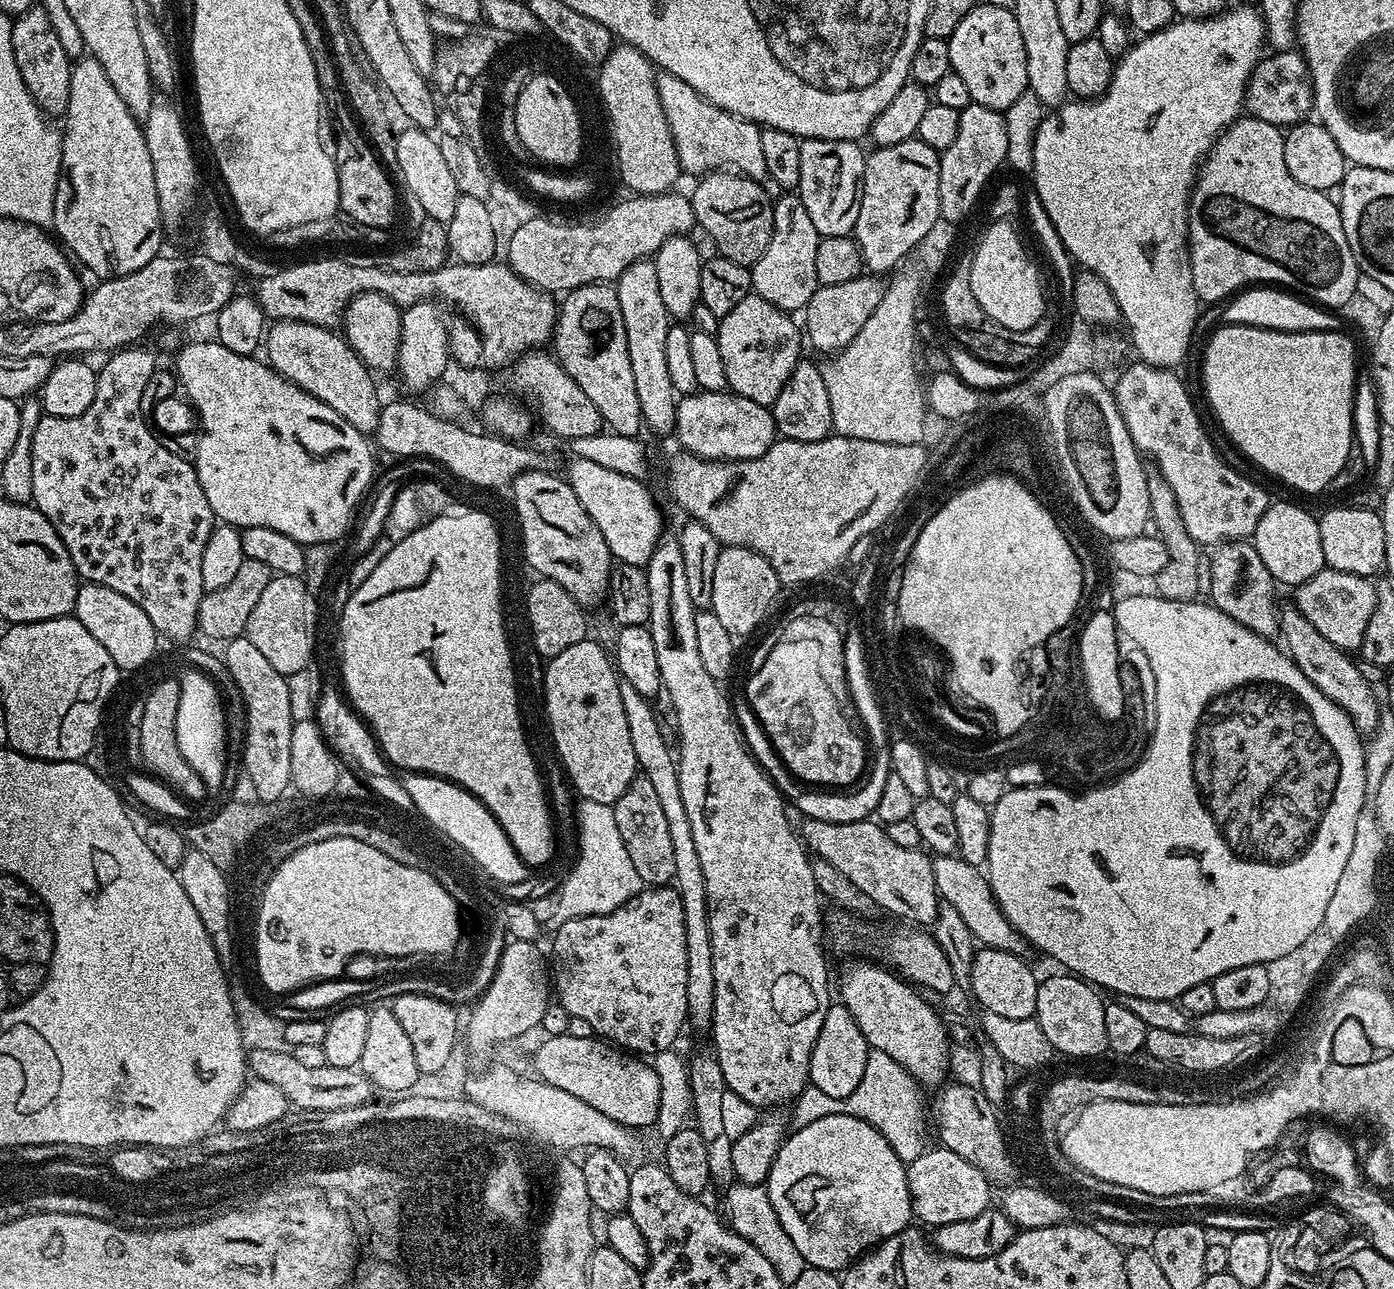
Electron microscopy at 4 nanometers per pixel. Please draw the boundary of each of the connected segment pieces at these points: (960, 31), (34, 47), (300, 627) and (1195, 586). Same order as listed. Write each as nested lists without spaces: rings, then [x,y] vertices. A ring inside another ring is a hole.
[[[987,2],[977,3],[970,14],[958,22],[947,42],[952,71],[966,82],[973,104],[1003,114],[1020,95],[1029,91],[1026,46],[1023,45],[1013,9],[992,6]]]
[[[34,6],[12,20],[12,45],[18,74],[22,76],[22,82],[26,82],[40,111],[49,118],[63,117],[70,102],[70,74],[73,61],[62,50],[62,42],[58,42],[58,34],[54,34],[54,26],[50,26],[46,10]]]
[[[276,574],[250,613],[246,629],[248,640],[254,642],[266,662],[286,678],[305,671],[312,660],[312,647],[316,644],[316,601],[317,597],[307,590],[301,577]]]
[[[1155,470],[1149,471],[1147,475],[1146,490],[1150,492],[1150,524],[1155,535],[1159,536],[1166,546],[1168,555],[1166,566],[1154,578],[1155,591],[1168,600],[1196,600],[1200,588],[1202,592],[1201,549],[1196,541],[1190,538],[1190,534],[1186,534],[1182,512],[1178,510],[1178,500],[1174,498],[1174,490],[1170,490],[1170,482],[1166,482],[1166,478],[1162,478]]]

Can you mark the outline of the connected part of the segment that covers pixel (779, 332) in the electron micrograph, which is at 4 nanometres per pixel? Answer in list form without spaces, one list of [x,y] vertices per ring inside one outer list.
[[[757,294],[742,298],[730,314],[720,317],[715,335],[716,345],[722,358],[727,387],[737,396],[771,406],[778,394],[782,394],[786,378],[790,378],[794,366],[802,359],[802,332],[797,321],[795,324],[791,318],[787,311]]]

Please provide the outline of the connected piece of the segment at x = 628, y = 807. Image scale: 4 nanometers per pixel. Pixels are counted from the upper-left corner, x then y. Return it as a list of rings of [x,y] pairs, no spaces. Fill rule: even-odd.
[[[637,775],[626,786],[622,798],[612,805],[614,823],[618,825],[618,834],[622,834],[622,843],[626,845],[626,854],[638,870],[638,878],[644,886],[664,886],[675,877],[674,846],[670,842],[670,829],[666,827],[662,806],[650,778]]]

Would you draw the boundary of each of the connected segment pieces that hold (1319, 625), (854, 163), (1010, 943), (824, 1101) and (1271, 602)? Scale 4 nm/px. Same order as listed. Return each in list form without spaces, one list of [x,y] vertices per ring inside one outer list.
[[[1326,566],[1318,574],[1314,574],[1314,578],[1299,585],[1295,592],[1295,606],[1300,609],[1302,615],[1305,615],[1314,624],[1315,629],[1323,637],[1328,638],[1334,646],[1343,650],[1353,650],[1352,648],[1356,650],[1361,647],[1370,616],[1375,612],[1376,584],[1369,577],[1346,574],[1342,570],[1334,570]]]
[[[801,139],[800,153],[802,154],[802,162],[800,163],[800,186],[798,195],[802,200],[802,204],[806,206],[806,211],[810,214],[810,219],[814,222],[814,229],[817,230],[819,237],[825,236],[852,236],[856,230],[858,222],[858,206],[860,205],[860,187],[864,185],[864,162],[866,159],[865,149],[860,149],[861,145],[855,140],[806,140]]]
[[[957,855],[933,857],[932,869],[936,890],[941,899],[958,911],[963,922],[969,927],[973,939],[983,947],[1006,950],[1016,955],[1021,955],[1026,948],[1026,941],[1020,932],[1013,926],[1005,914],[1000,910],[1000,905],[992,892],[985,873],[977,866],[961,859]]]
[[[869,1049],[866,1070],[853,1093],[845,1099],[832,1098],[830,1094],[823,1093],[810,1082],[796,1097],[788,1124],[793,1131],[796,1131],[820,1118],[847,1113],[850,1117],[856,1117],[867,1124],[874,1125],[890,1142],[891,1149],[899,1160],[909,1164],[921,1156],[925,1147],[918,1091],[920,1091],[919,1085],[904,1068],[898,1066],[894,1058],[890,1058],[882,1051]]]
[[[1226,540],[1211,549],[1212,557],[1206,560],[1206,588],[1212,591],[1211,603],[1242,626],[1246,626],[1254,634],[1275,637],[1280,631],[1280,610],[1276,606],[1277,585],[1270,570],[1262,566],[1262,558],[1258,558],[1258,550],[1248,540]]]

